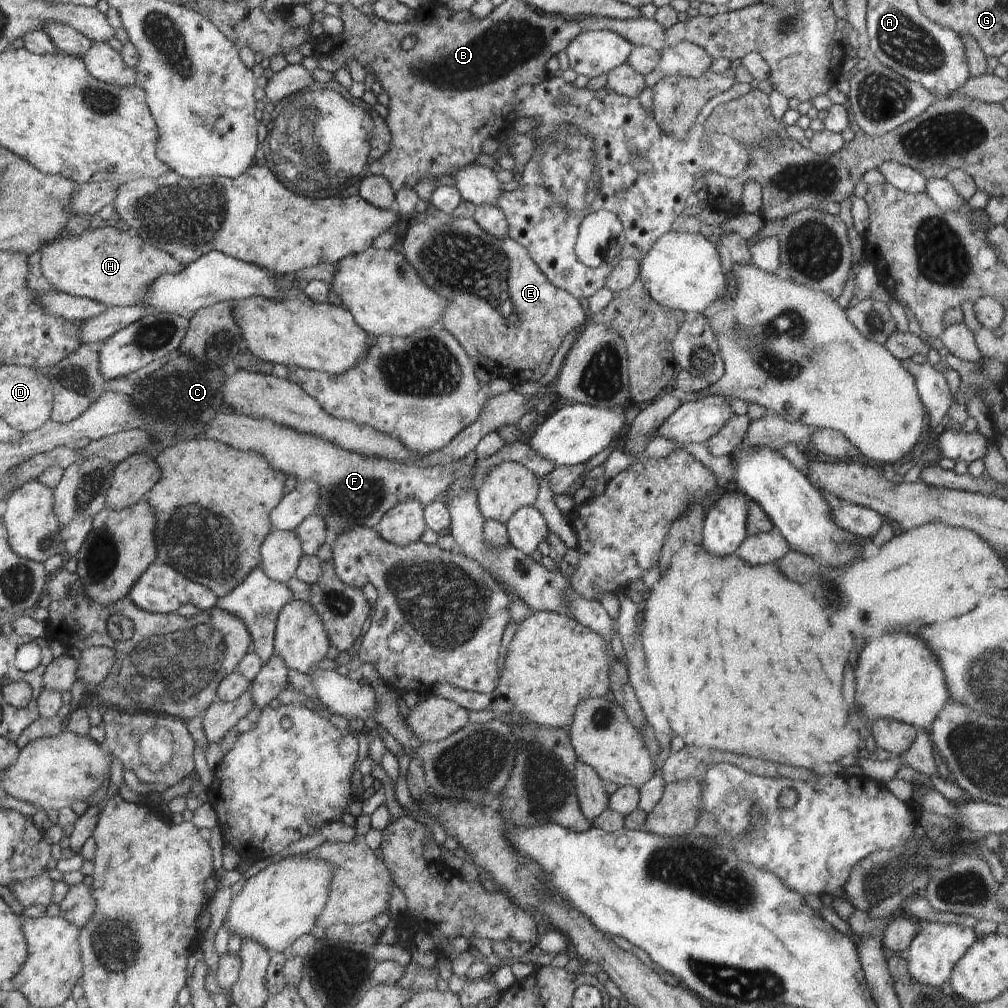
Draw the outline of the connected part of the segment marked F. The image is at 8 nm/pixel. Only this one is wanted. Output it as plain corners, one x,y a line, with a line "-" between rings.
218,414
202,430
202,437
214,442
222,442
240,451
260,454
272,470
284,476
295,478
296,486
302,482
318,484
318,504
316,515
322,518
331,539
338,534
356,528
377,529
384,514
406,500
416,500
426,506
448,489
454,482
454,466
437,465
433,468
407,466
396,461
364,457
356,452
336,446
316,434
304,434
272,422
272,418
252,418
244,414

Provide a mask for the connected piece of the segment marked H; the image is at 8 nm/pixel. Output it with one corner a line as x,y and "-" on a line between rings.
113,226
86,230
80,236
60,236
44,243
39,253
42,274
56,291
106,306
141,306
144,294
148,294
156,278
184,270
170,254
150,246
142,236
128,235
122,228

